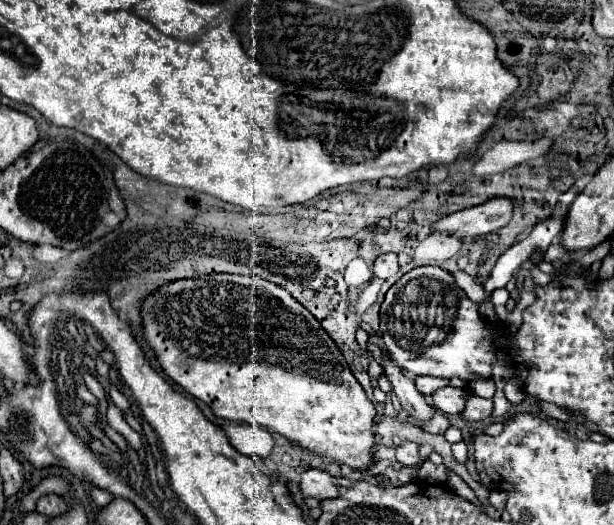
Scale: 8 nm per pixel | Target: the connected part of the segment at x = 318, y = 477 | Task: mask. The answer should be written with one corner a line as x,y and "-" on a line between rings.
308,468
300,478
300,492
304,498
334,498
338,496
338,486
334,484
334,478
318,468

